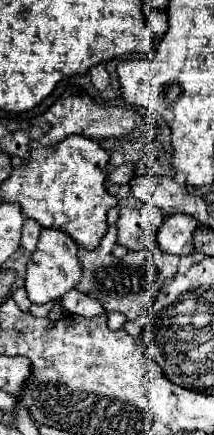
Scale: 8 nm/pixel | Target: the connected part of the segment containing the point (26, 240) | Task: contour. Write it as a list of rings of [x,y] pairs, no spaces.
[[[25,220],[23,230],[21,230],[21,246],[23,246],[25,250],[33,252],[33,250],[35,250],[35,244],[37,244],[37,240],[39,240],[39,232],[41,232],[39,224],[35,224],[33,220]]]

